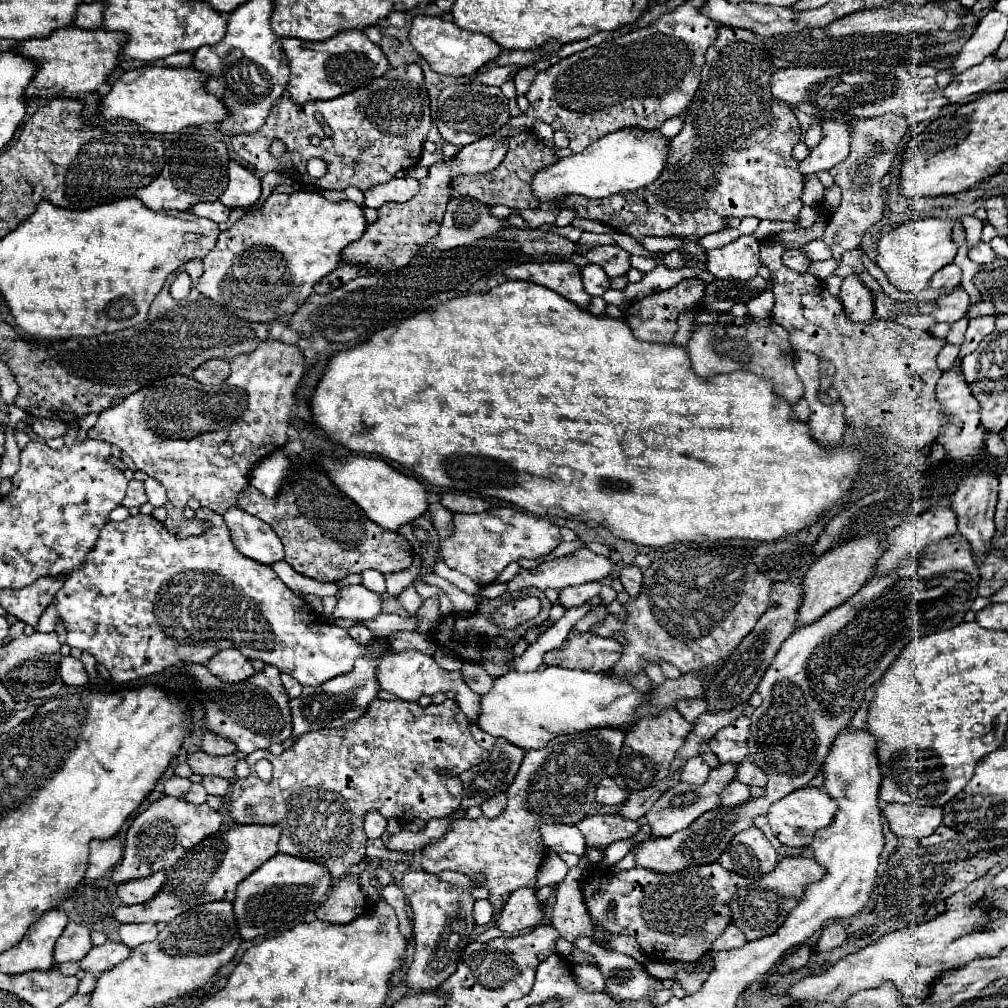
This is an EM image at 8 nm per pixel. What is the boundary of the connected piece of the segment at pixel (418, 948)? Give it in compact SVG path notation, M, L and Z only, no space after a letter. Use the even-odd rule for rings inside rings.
M424 870L404 872L402 890L406 898L410 900L410 908L414 912L414 920L412 920L414 922L414 958L406 974L406 994L412 990L414 992L438 990L440 984L454 974L460 954L470 942L470 934L474 930L474 918L472 918L474 898L462 886L442 882L434 874L428 874Z

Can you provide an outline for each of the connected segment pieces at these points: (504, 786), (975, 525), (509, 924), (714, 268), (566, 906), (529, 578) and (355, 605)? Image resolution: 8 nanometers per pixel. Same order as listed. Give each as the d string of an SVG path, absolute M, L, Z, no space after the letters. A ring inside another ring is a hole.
M496 738L494 746L488 750L488 758L460 774L464 790L458 812L480 806L494 794L506 792L520 768L522 758L524 750L520 746L512 746L506 738Z
M970 474L962 486L958 486L952 498L952 510L958 520L958 532L970 542L974 554L982 558L982 546L986 538L994 534L994 510L998 500L998 478L986 478L986 474Z
M518 888L510 894L502 912L496 916L498 928L506 936L516 936L542 922L546 904L538 900L538 888Z
M740 236L736 242L730 242L722 248L716 250L706 250L706 270L716 278L716 280L748 280L754 278L758 268L760 268L760 256L758 256L758 240L754 236Z
M588 848L580 862L572 866L566 874L566 878L558 884L556 890L556 902L554 902L554 914L552 924L560 932L560 936L568 942L576 942L580 934L586 934L594 938L592 934L592 922L584 904L582 894L582 882L588 878L588 870L596 866L602 860L602 852L598 848Z
M586 546L574 554L568 554L568 556L562 556L562 558L554 558L554 560L544 560L540 562L536 568L528 570L528 568L520 568L518 574L514 574L514 578L510 578L506 582L506 588L510 594L516 594L516 592L522 592L524 588L540 588L540 590L546 590L546 588L556 588L556 590L562 590L566 586L574 586L574 584L584 584L584 582L598 582L602 578L608 576L608 572L612 570L612 562L606 558L606 556L598 556L594 552L590 552Z
M346 586L336 596L336 618L350 618L350 620L372 620L380 616L382 594L372 592L364 586Z

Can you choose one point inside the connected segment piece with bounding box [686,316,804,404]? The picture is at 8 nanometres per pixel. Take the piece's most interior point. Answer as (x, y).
(758, 346)

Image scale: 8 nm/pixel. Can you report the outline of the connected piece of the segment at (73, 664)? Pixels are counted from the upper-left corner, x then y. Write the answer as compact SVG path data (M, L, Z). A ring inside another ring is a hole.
M64 656L60 662L60 674L64 684L68 686L84 686L88 684L88 674L84 670L84 664L80 658L74 656Z

